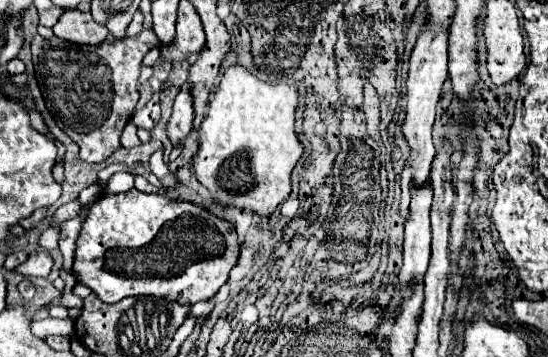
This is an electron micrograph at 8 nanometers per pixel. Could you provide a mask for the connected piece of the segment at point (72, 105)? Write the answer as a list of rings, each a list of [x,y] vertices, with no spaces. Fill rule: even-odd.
[[[143,29],[137,37],[125,39],[107,35],[107,39],[99,45],[73,45],[57,37],[43,39],[41,35],[35,35],[31,51],[45,105],[57,125],[79,145],[79,157],[83,161],[101,163],[121,147],[119,135],[125,123],[131,119],[139,99],[137,81],[141,59],[153,47],[157,47],[157,39],[159,37],[153,29]]]

